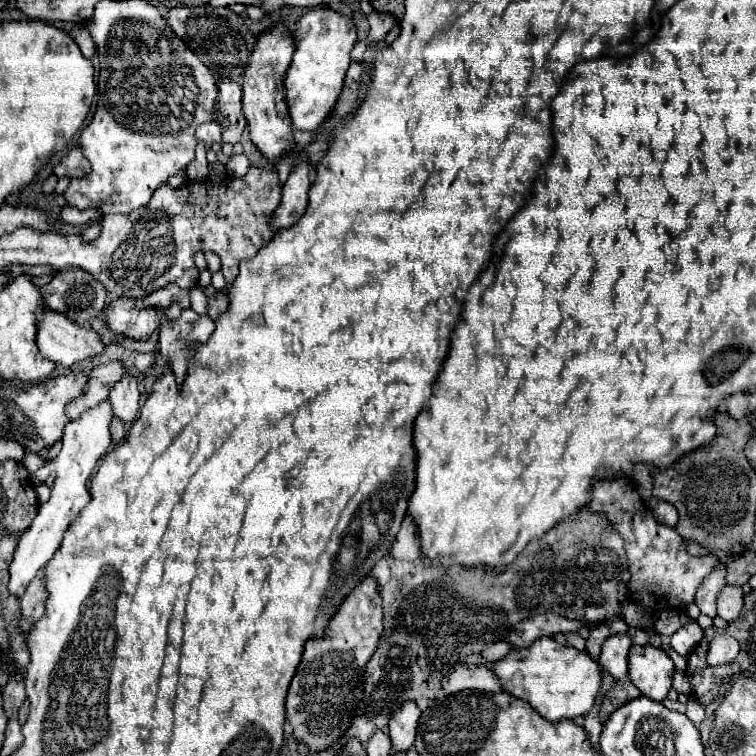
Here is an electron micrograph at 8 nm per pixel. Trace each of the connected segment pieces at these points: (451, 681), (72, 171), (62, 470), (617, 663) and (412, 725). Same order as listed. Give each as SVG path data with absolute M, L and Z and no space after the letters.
M461 664L445 678L445 692L461 692L461 690L483 690L483 692L501 692L503 686L495 672L485 664Z
M75 146L73 150L69 150L69 152L61 158L61 162L55 166L55 170L53 170L53 172L55 172L57 176L81 178L81 176L85 176L89 170L91 170L91 168L89 168L87 158L83 156L81 148L79 148L79 146Z
M103 402L97 408L91 408L89 412L79 416L75 422L69 422L65 426L65 432L63 432L63 448L61 448L59 456L53 461L48 461L33 475L32 483L38 486L43 484L50 475L57 474L55 482L53 482L49 502L39 506L37 516L33 518L31 526L21 534L21 538L17 542L13 562L9 566L9 574L11 574L9 592L13 596L23 596L25 594L27 584L53 558L53 554L59 548L59 544L63 540L63 534L67 532L71 522L89 504L91 496L89 496L89 490L87 490L87 480L89 480L97 460L107 452L107 448L111 444L111 436L109 436L111 418L113 418L111 404Z
M615 634L605 640L599 662L613 678L621 678L627 674L629 670L627 658L629 658L631 646L633 646L633 640L627 634Z
M409 702L403 704L389 720L389 738L395 752L407 752L413 746L417 720L421 716L421 710Z

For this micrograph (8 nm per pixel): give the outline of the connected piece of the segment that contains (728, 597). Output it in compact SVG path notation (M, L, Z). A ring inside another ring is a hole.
M723 586L717 598L717 616L721 616L727 622L733 622L739 618L743 610L743 590L741 586Z

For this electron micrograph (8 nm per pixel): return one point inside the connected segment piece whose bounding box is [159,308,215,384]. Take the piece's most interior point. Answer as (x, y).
(174, 335)

